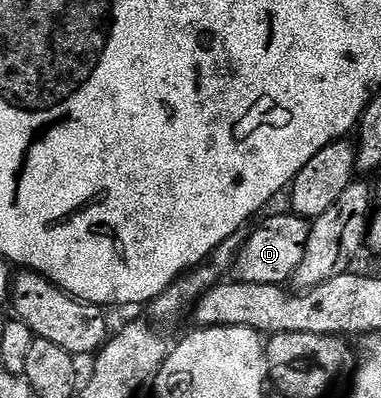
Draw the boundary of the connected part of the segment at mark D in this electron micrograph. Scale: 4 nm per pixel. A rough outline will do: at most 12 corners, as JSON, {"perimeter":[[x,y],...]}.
{"perimeter":[[267,218],[233,261],[232,280],[292,282],[310,222]]}

